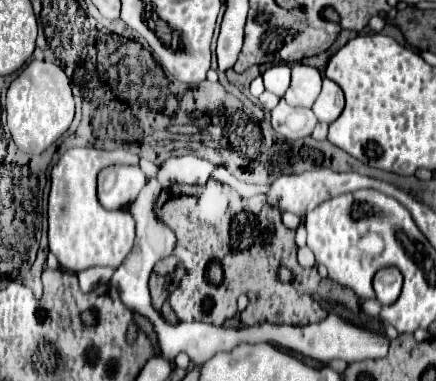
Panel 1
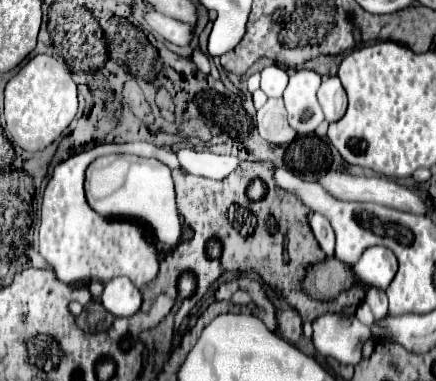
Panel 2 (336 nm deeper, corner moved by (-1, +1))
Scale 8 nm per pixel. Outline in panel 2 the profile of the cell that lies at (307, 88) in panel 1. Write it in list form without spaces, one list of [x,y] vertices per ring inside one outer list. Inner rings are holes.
[[[313,69],[295,71],[289,77],[289,85],[283,93],[283,99],[289,113],[289,123],[299,135],[313,133],[323,121],[323,113],[317,103],[319,85],[321,75],[317,75]]]

